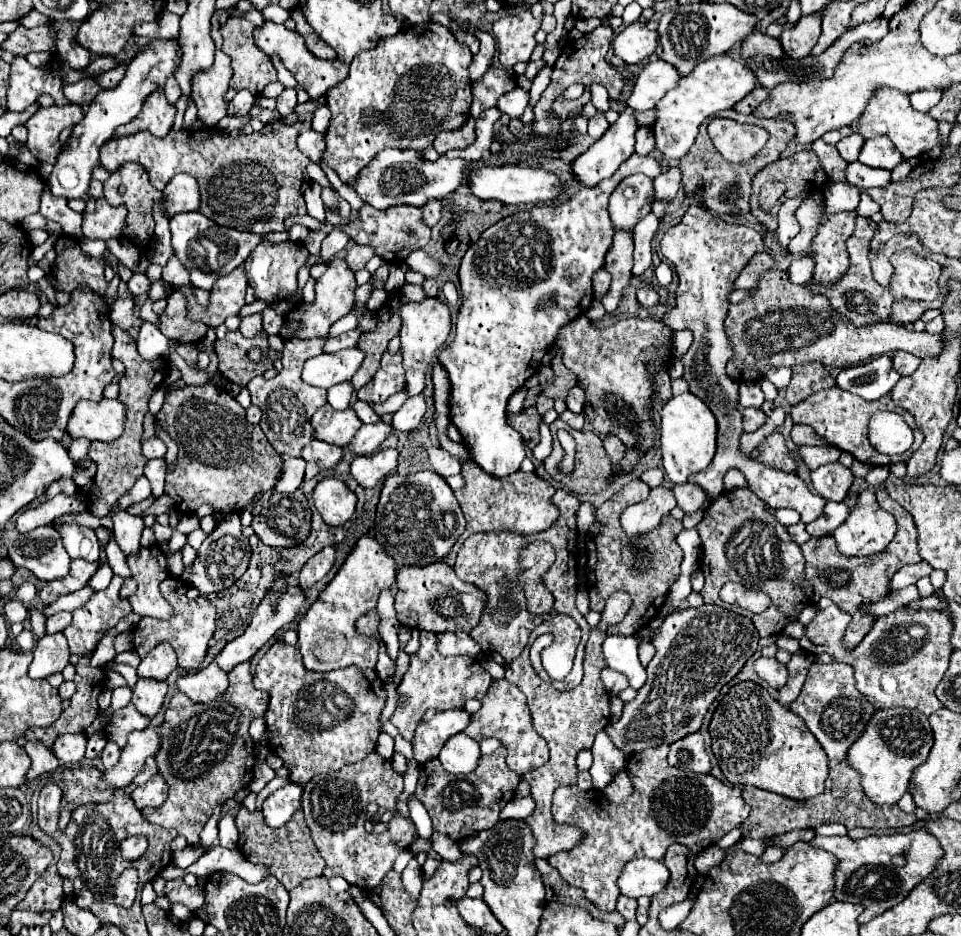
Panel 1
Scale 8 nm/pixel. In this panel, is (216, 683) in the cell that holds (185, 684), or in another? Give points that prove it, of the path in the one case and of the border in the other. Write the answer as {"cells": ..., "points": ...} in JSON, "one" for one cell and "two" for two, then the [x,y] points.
{"cells":"one","points":[[201,682]]}

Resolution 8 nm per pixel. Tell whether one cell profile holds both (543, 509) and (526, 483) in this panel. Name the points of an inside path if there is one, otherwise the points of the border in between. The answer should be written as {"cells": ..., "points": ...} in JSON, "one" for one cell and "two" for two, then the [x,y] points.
{"cells":"one","points":[[541,494]]}

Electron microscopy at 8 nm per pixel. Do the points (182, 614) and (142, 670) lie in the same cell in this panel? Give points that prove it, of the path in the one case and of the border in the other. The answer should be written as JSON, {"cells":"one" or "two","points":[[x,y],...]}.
{"cells":"two","points":[[142,659],[157,644],[168,642],[175,649],[178,667]]}

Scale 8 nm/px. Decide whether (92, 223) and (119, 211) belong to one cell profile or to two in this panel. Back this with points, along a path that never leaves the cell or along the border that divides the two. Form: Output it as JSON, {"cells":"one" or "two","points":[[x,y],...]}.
{"cells":"one","points":[[108,230]]}

